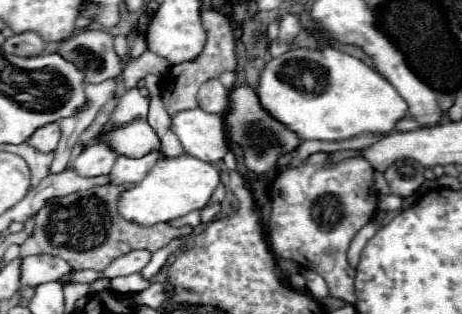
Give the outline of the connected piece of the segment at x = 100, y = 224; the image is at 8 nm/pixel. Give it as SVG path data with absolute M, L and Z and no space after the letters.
M95 186L85 192L75 192L71 196L51 200L45 208L35 214L35 230L21 244L21 256L31 254L53 254L71 264L73 270L103 270L111 260L133 252L133 250L149 250L157 252L167 246L173 238L191 234L191 226L173 228L169 224L155 226L139 226L135 222L127 222L117 214L117 198L127 186Z

